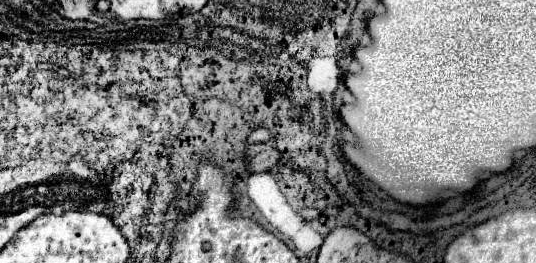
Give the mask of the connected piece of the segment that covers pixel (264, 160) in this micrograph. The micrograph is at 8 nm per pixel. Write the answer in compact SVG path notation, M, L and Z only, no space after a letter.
M269 143L249 145L249 147L245 149L245 157L247 157L247 169L249 169L251 173L269 171L269 169L279 161L277 149L273 149Z

